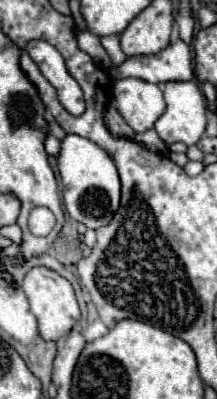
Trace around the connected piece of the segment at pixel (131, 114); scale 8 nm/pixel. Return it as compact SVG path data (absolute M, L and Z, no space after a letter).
M132 77L114 81L112 103L136 133L152 129L166 109L158 85Z

